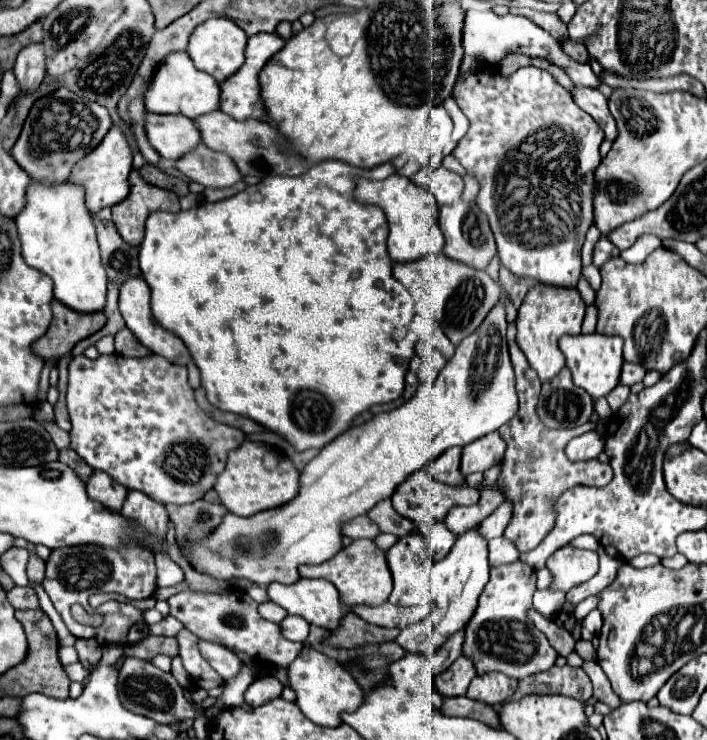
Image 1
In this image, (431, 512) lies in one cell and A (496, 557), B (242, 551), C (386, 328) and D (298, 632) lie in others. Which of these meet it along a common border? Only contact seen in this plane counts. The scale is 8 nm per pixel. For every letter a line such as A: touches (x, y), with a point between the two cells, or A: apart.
A: apart
B: touches (405, 479)
C: apart
D: apart

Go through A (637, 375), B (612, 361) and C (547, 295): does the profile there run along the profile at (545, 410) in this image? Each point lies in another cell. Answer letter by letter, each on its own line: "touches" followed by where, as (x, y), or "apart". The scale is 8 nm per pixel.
A: apart
B: touches (578, 385)
C: touches (554, 376)

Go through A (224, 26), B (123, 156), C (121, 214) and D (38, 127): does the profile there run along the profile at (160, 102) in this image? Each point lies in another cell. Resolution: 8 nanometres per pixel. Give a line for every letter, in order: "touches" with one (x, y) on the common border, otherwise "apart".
A: touches (199, 69)
B: apart
C: apart
D: apart

